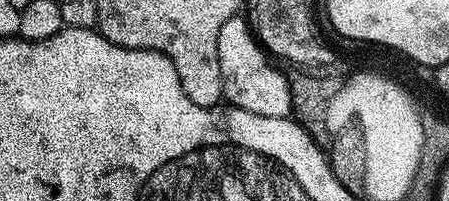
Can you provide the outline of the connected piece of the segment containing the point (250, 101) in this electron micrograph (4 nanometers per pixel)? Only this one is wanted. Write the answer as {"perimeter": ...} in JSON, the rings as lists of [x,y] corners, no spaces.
{"perimeter":[[[232,17],[220,28],[218,59],[222,69],[224,98],[231,107],[269,118],[285,118],[290,114],[290,83],[287,75],[282,75],[273,66],[275,63],[267,57],[263,47],[256,41],[245,17]]]}

